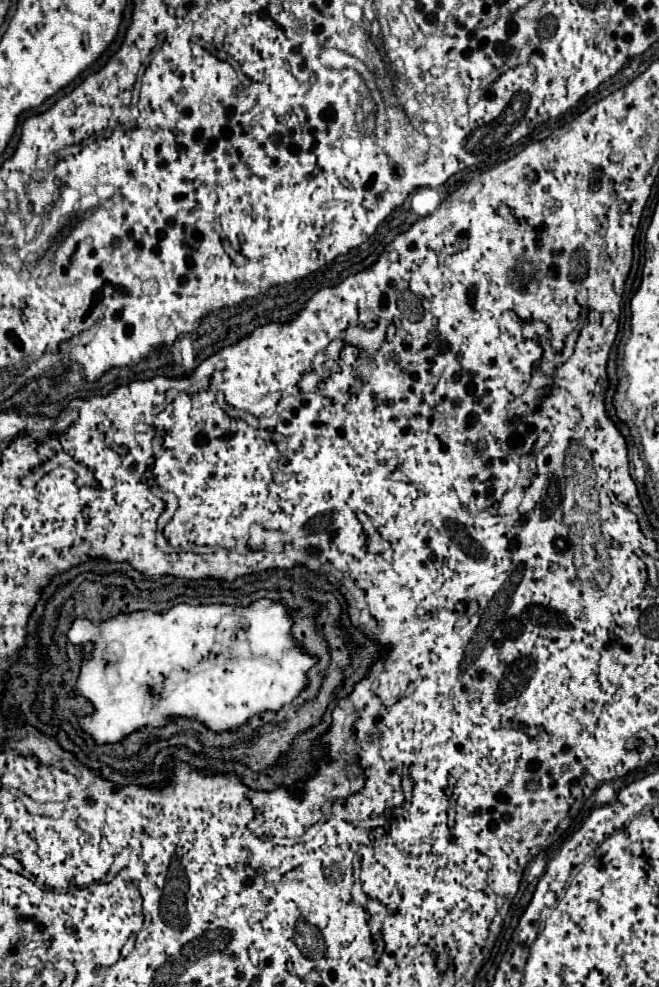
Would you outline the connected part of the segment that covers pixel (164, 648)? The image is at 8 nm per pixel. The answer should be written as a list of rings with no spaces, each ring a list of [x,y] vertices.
[[[255,600],[249,606],[235,606],[235,604],[175,604],[173,608],[165,610],[165,612],[151,612],[151,610],[137,610],[133,614],[119,614],[117,618],[111,618],[107,622],[91,622],[87,618],[75,618],[71,628],[67,630],[67,640],[71,644],[83,646],[83,644],[93,644],[93,652],[91,654],[83,654],[81,656],[81,670],[77,676],[77,684],[73,694],[83,696],[85,700],[89,700],[93,704],[91,714],[79,718],[79,728],[95,742],[95,744],[117,744],[121,742],[125,736],[133,734],[135,730],[141,730],[145,726],[157,728],[163,724],[169,724],[173,718],[195,718],[197,722],[201,722],[205,728],[213,730],[215,734],[221,732],[235,732],[237,728],[245,726],[249,722],[249,718],[253,718],[255,714],[263,714],[263,712],[277,712],[281,710],[285,704],[289,704],[291,700],[295,700],[307,686],[309,686],[309,668],[317,664],[317,658],[311,654],[305,654],[301,650],[301,646],[297,646],[295,638],[291,636],[291,612],[287,610],[287,606],[283,606],[283,602],[279,600]]]

